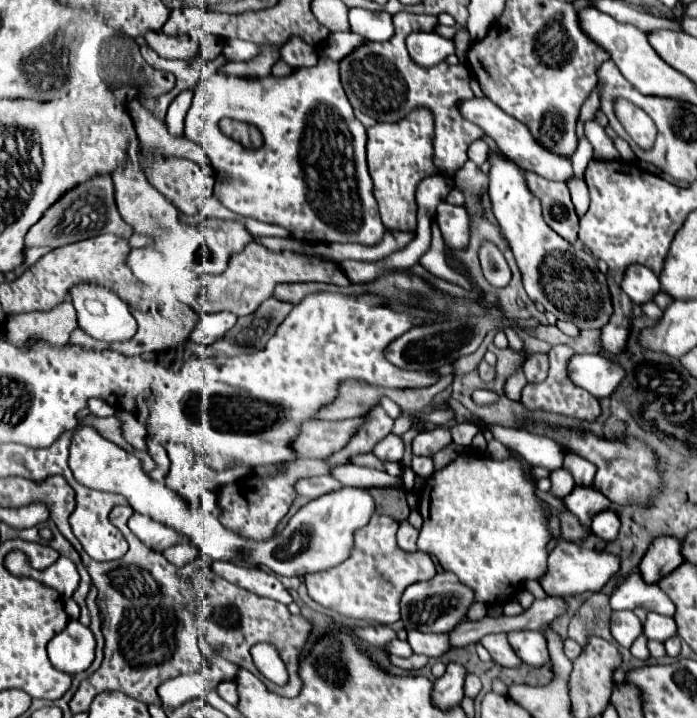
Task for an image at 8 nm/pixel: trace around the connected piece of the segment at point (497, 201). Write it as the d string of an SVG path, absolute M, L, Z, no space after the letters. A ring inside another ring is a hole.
M492 149L488 151L488 163L488 193L492 209L522 271L528 297L532 301L540 301L546 311L556 315L556 319L572 321L578 329L602 329L612 315L612 303L606 277L596 267L596 259L590 253L576 249L546 225L540 199L530 191L524 177L526 171L522 167L518 167L500 151Z

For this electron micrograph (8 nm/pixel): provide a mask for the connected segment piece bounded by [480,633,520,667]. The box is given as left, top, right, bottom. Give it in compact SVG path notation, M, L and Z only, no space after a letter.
M498 633L498 635L486 635L482 641L480 641L488 653L492 655L494 663L498 665L504 665L504 667L520 667L520 659L516 657L516 653L512 651L508 639L506 639L506 633Z

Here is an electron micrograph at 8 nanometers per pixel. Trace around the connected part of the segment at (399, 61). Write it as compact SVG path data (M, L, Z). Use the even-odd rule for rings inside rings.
M396 13L394 15L394 37L388 41L366 41L358 51L346 55L340 61L342 87L354 109L374 117L376 121L394 123L406 117L412 109L426 107L434 115L434 165L442 175L452 175L460 169L468 157L466 151L472 141L480 139L484 133L474 123L466 121L456 109L460 99L472 97L468 85L468 69L464 65L442 63L442 69L424 69L416 65L406 51L406 35L414 31L432 31L438 25L436 17Z

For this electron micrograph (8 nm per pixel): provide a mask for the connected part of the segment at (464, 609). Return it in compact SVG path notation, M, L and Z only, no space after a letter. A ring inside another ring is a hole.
M438 573L430 581L406 587L402 597L402 623L406 629L418 629L422 633L446 633L466 617L470 605L472 591L462 585L454 573Z

